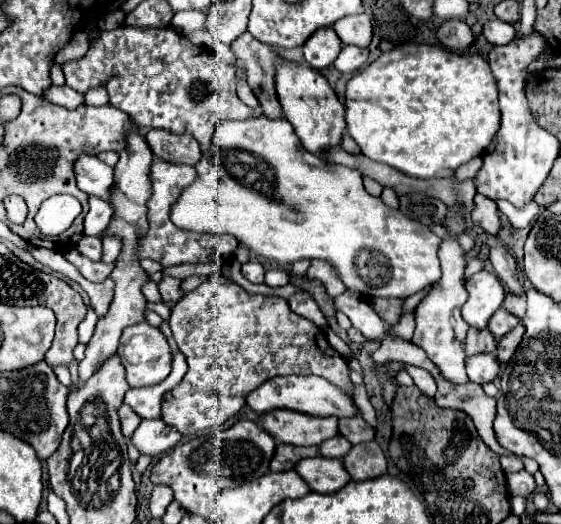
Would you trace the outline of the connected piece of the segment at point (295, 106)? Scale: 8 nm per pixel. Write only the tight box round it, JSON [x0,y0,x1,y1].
[276,60,346,154]

